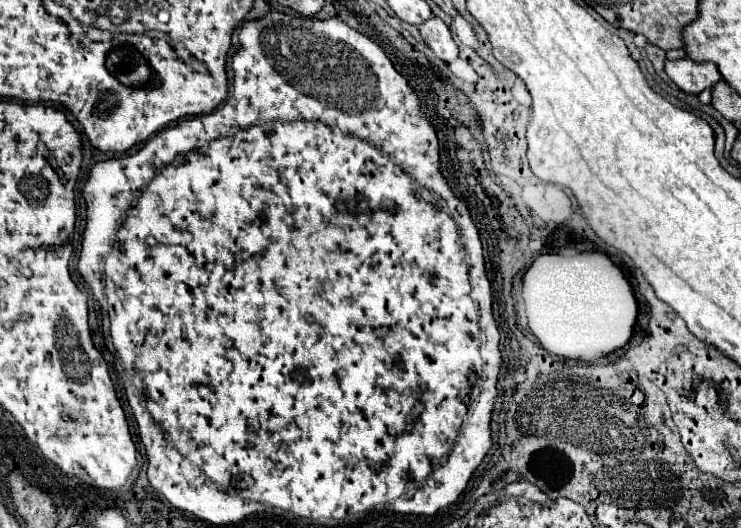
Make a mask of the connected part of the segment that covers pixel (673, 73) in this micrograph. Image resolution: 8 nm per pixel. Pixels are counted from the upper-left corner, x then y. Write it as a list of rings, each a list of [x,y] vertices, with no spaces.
[[[688,57],[676,59],[676,61],[666,59],[664,71],[682,91],[694,93],[694,95],[698,95],[704,89],[710,89],[710,85],[722,79],[716,65],[712,65],[710,61],[696,63]]]

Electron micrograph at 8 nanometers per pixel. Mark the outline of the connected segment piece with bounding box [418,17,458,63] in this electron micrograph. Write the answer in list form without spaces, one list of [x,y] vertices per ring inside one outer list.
[[[430,17],[418,29],[420,29],[420,35],[422,35],[424,43],[436,53],[436,57],[440,57],[446,63],[450,63],[458,57],[458,45],[454,43],[452,33],[442,19]]]

